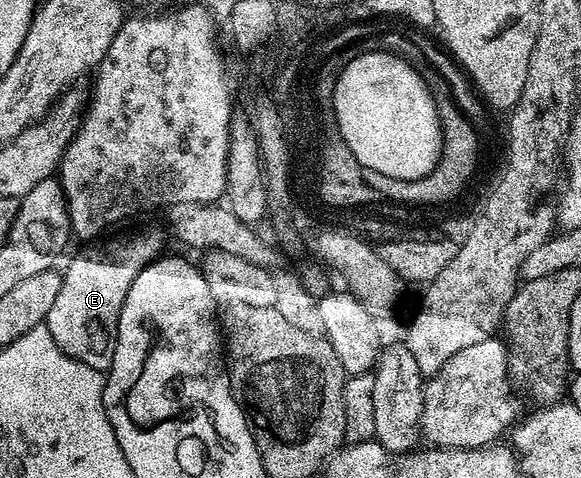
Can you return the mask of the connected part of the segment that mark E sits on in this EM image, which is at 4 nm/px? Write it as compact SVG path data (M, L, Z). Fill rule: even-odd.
M140 232L137 236L132 236L129 240L120 240L117 244L104 244L99 246L92 246L89 252L84 252L81 256L76 256L68 264L68 269L63 269L63 282L61 284L60 293L58 298L54 302L54 306L50 310L46 319L46 327L52 331L52 336L56 340L56 344L60 349L68 356L74 357L76 360L80 360L86 366L90 366L94 370L98 370L103 373L105 370L112 367L112 359L114 358L114 350L116 349L116 331L118 330L118 322L120 321L120 315L122 314L122 306L126 302L126 294L130 294L130 286L134 282L134 278L138 278L138 274L142 274L142 270L146 265L151 264L153 260L157 259L165 251L164 248L164 236L160 232Z

